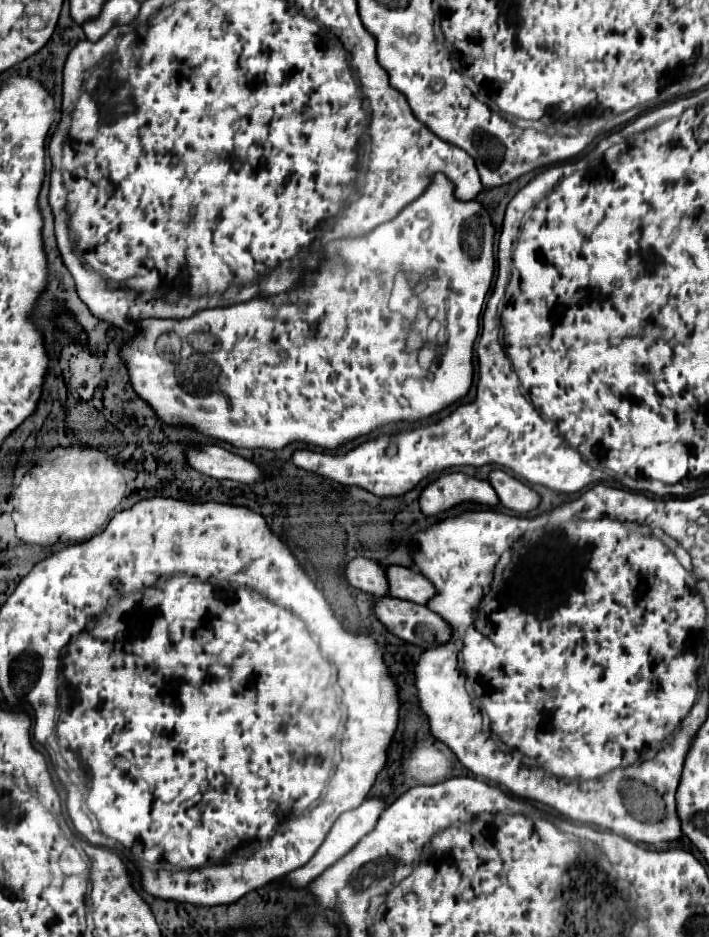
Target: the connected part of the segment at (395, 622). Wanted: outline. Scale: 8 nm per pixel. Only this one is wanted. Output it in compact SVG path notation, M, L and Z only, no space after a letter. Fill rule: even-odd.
M387 596L377 598L371 610L391 634L421 648L431 648L451 638L447 622L421 604Z

